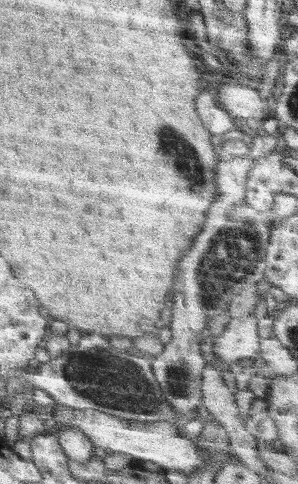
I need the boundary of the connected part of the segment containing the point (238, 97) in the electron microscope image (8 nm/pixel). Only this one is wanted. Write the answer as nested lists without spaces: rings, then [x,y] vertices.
[[[239,81],[229,83],[229,85],[225,85],[225,87],[219,87],[216,92],[219,96],[221,106],[223,106],[225,110],[231,112],[235,117],[243,117],[245,120],[251,118],[264,119],[268,116],[273,116],[273,114],[271,114],[269,101],[267,98],[263,99],[263,95],[261,95],[257,87],[245,85],[244,82],[241,83],[241,85],[237,85],[237,83],[239,83]]]

